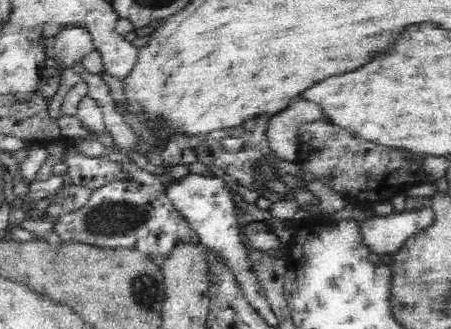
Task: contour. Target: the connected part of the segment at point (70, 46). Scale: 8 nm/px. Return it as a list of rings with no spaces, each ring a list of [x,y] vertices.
[[[68,28],[55,39],[52,52],[45,61],[47,67],[54,67],[60,75],[74,69],[95,47],[92,36],[80,28]]]

